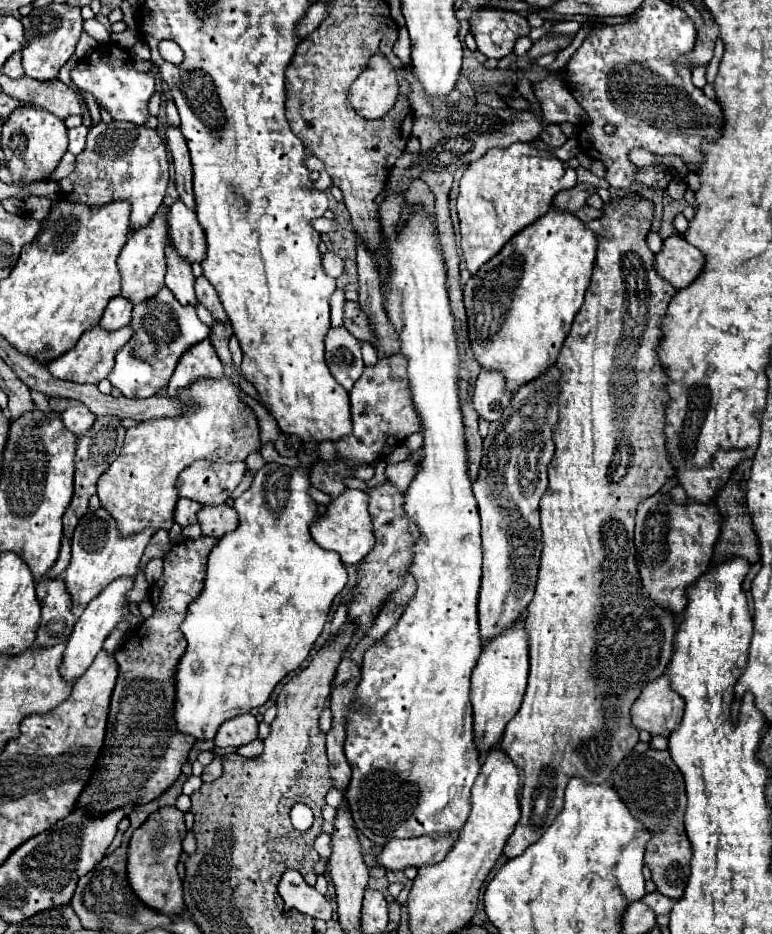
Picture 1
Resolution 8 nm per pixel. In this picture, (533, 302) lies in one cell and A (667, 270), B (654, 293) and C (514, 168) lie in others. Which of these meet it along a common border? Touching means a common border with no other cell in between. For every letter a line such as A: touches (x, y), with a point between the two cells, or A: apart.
A: apart
B: touches (584, 292)
C: touches (510, 240)

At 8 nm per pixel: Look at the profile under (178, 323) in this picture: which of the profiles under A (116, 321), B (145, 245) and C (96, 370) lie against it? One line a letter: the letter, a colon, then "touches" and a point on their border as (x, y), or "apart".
A: touches (131, 315)
B: touches (150, 298)
C: touches (120, 349)

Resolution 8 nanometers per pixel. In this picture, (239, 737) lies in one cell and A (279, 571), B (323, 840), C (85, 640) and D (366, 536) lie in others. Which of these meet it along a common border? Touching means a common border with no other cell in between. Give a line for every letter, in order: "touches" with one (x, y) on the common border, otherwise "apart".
A: touches (226, 720)
B: apart
C: apart
D: apart

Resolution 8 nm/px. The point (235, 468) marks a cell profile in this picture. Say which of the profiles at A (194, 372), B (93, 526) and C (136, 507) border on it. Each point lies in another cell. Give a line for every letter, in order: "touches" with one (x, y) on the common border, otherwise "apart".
A: apart
B: apart
C: touches (198, 460)

